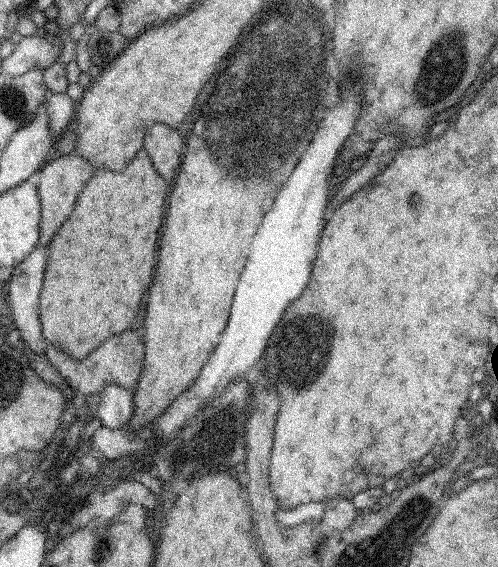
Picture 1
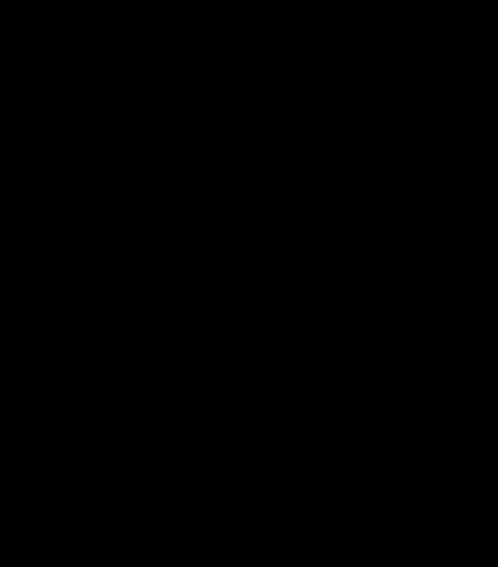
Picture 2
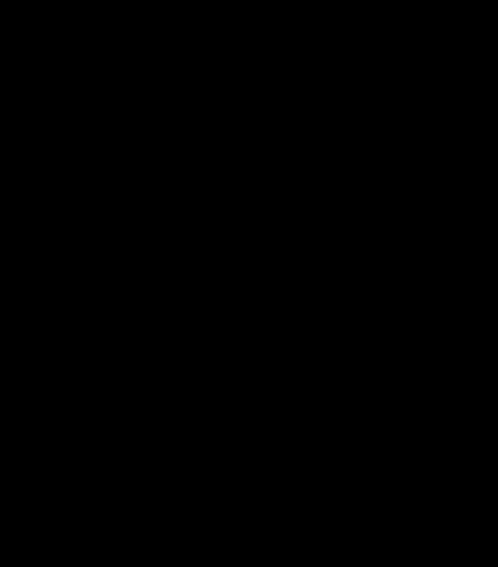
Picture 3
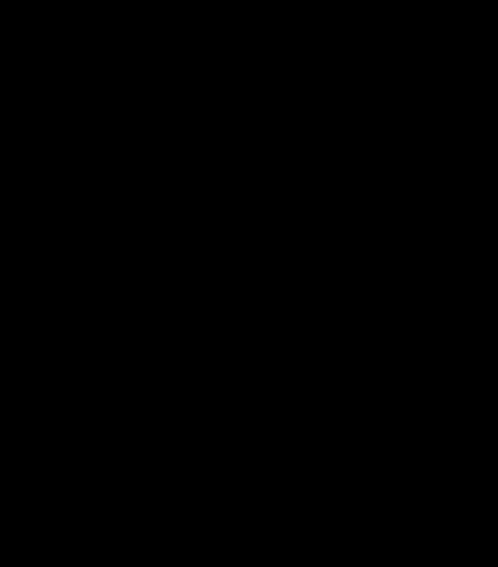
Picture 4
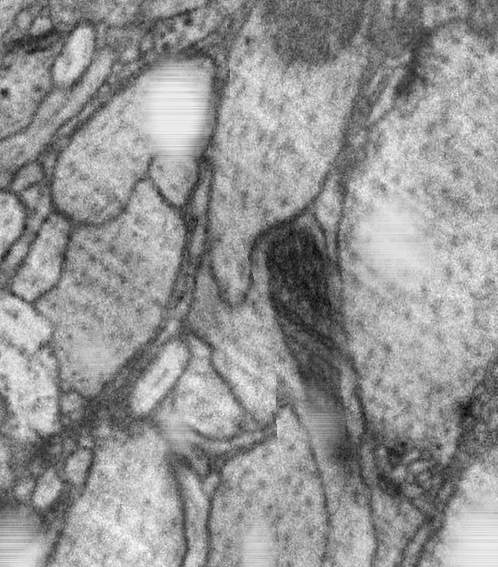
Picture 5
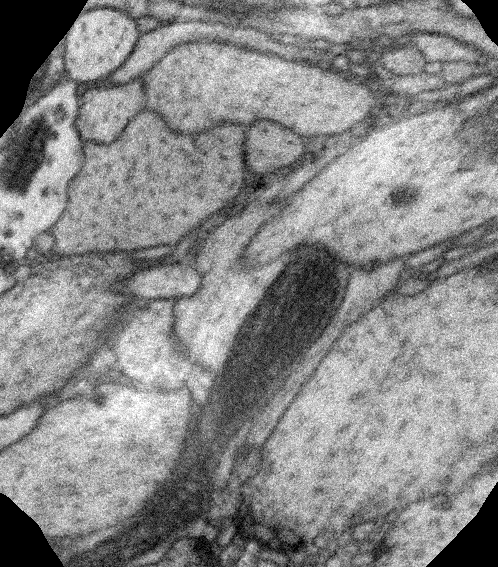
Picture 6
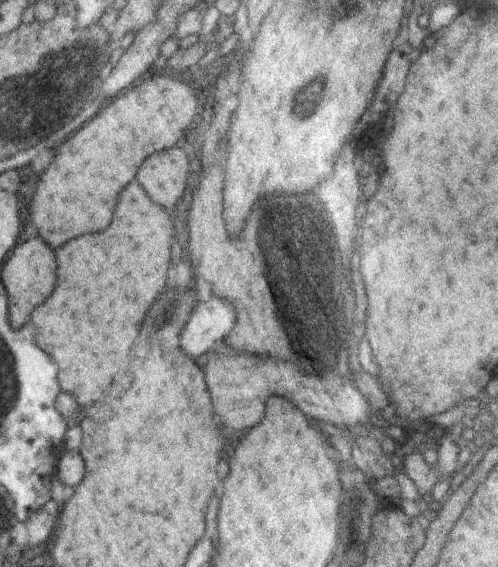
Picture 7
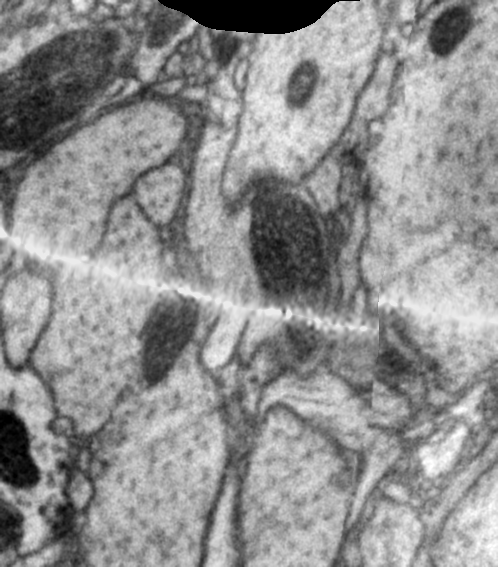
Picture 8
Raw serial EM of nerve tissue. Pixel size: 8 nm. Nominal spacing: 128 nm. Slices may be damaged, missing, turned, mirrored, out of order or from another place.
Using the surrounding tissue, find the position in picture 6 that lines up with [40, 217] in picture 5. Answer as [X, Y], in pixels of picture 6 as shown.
[144, 68]

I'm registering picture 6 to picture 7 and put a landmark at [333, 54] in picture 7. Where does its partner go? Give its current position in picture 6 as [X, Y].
[460, 183]

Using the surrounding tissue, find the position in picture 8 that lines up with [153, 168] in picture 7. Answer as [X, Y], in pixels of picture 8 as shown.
[153, 179]

